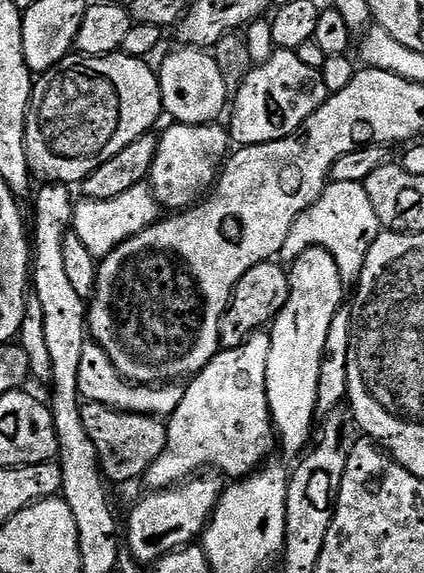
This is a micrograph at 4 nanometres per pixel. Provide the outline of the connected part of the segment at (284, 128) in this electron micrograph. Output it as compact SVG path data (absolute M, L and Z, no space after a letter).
M274 50L270 60L249 70L245 80L235 89L227 115L229 138L237 147L287 139L300 132L307 117L311 117L329 96L320 71L303 65L296 51Z

